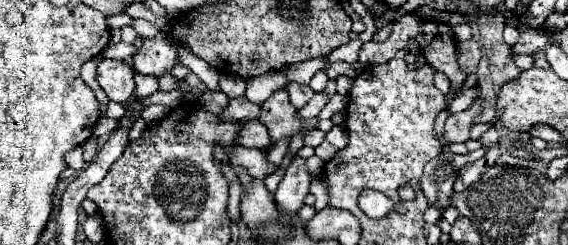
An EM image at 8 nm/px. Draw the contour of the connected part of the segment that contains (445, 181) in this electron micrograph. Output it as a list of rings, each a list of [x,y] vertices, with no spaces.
[[[443,148],[439,156],[429,160],[425,164],[425,172],[421,176],[421,190],[425,198],[429,200],[429,206],[439,208],[441,212],[451,206],[451,196],[453,196],[453,184],[457,180],[459,170],[467,164],[481,159],[487,152],[486,148],[480,148],[469,154],[453,154],[451,150]]]

